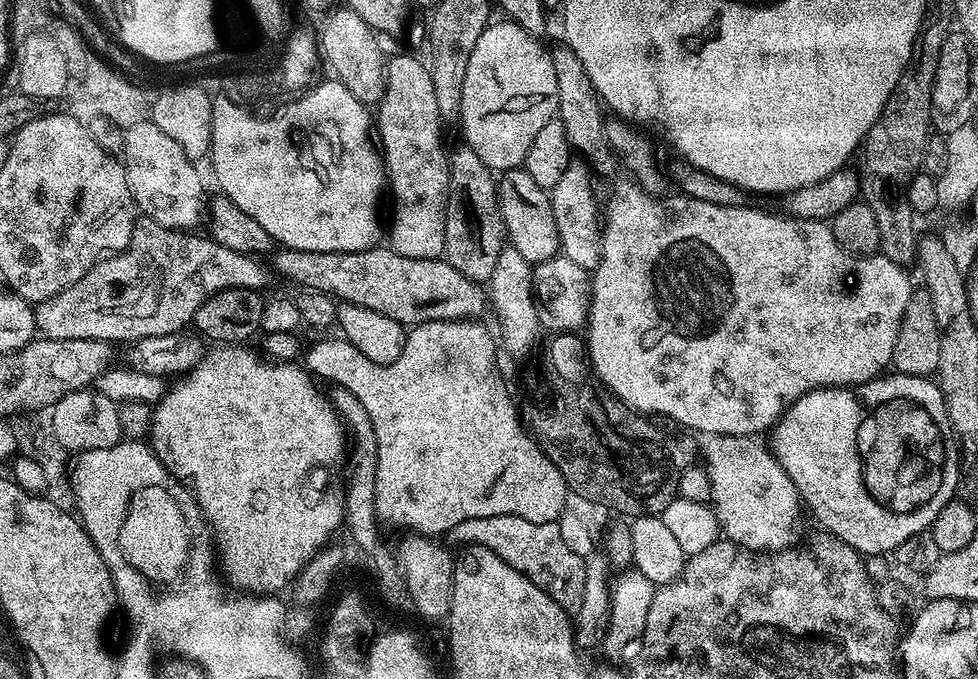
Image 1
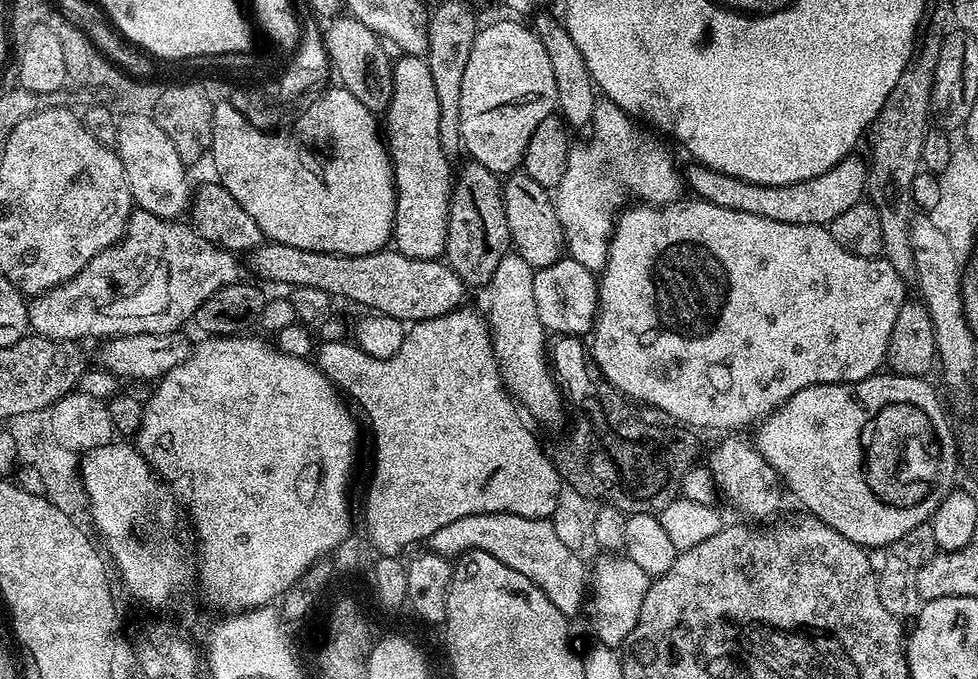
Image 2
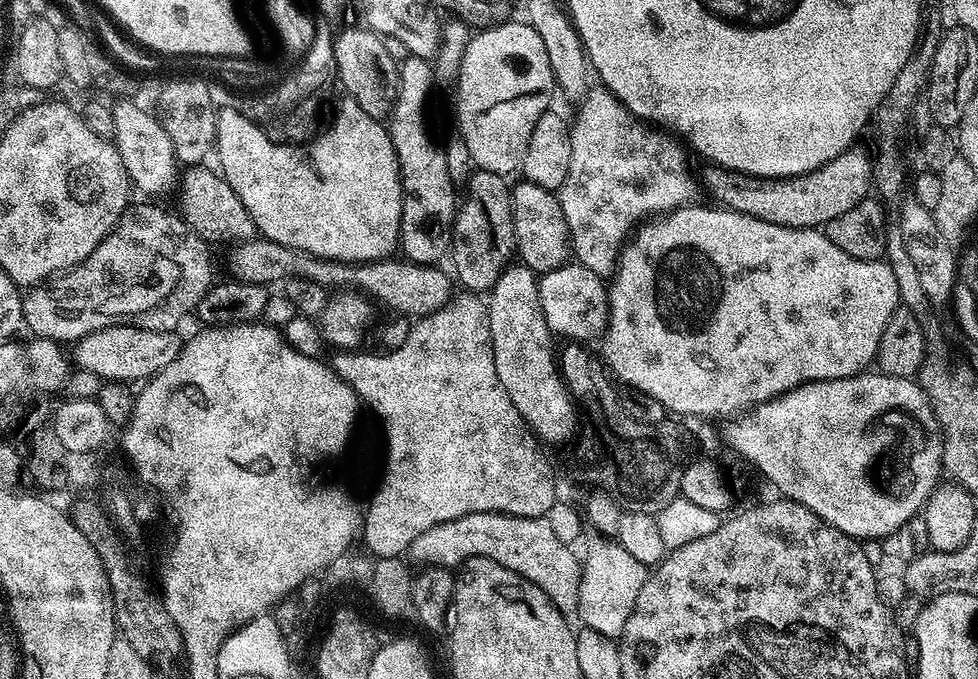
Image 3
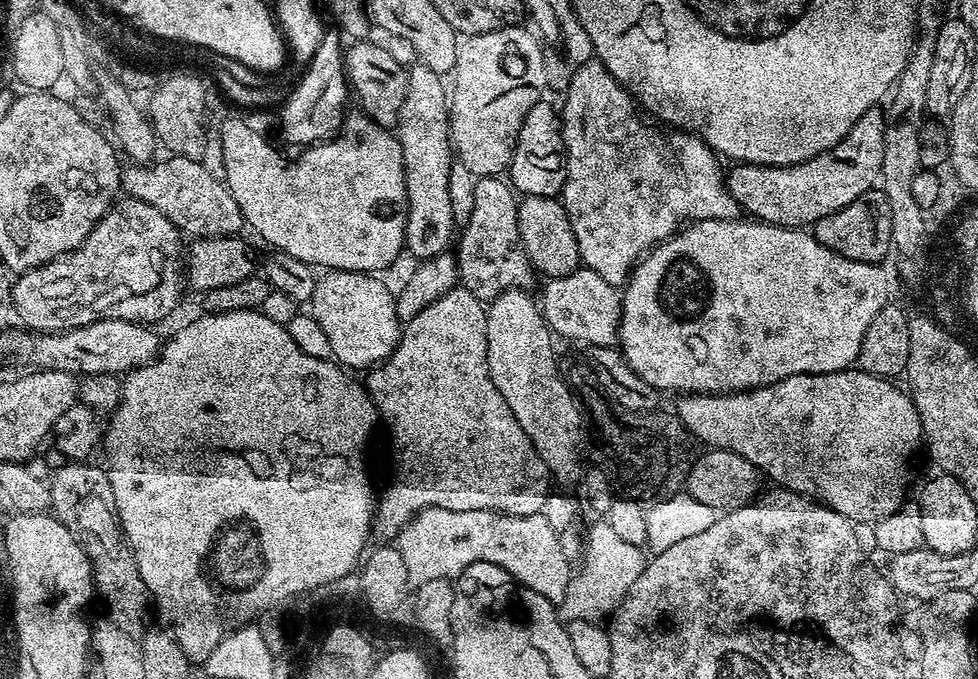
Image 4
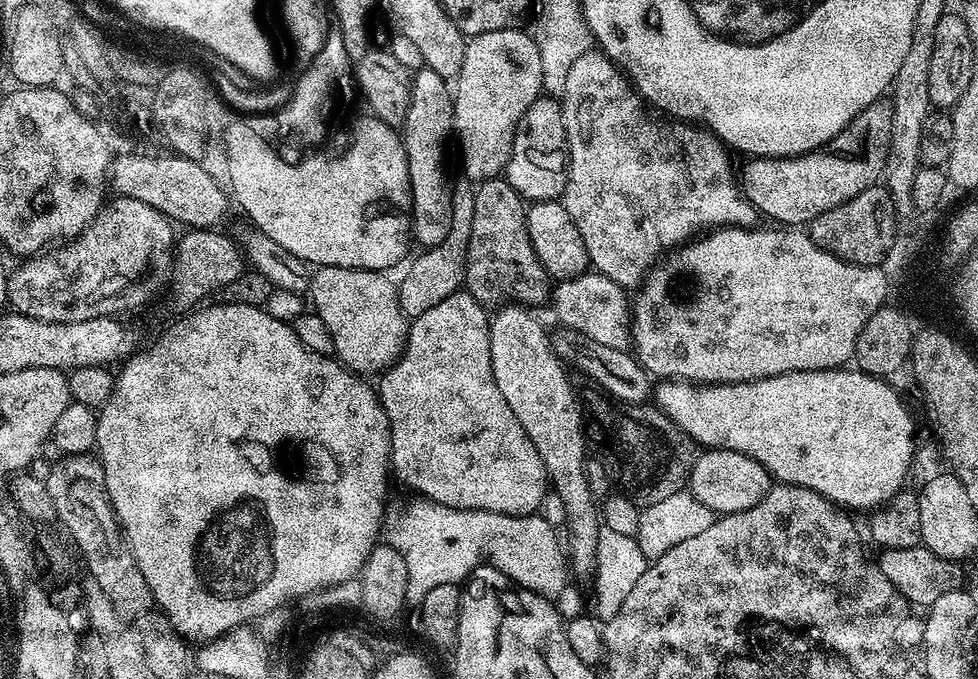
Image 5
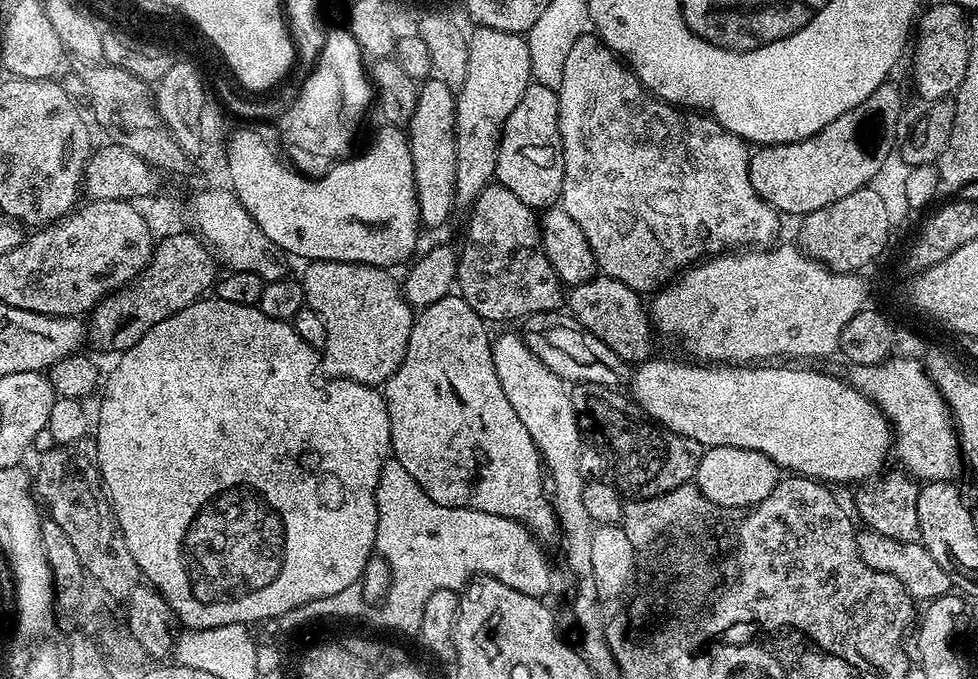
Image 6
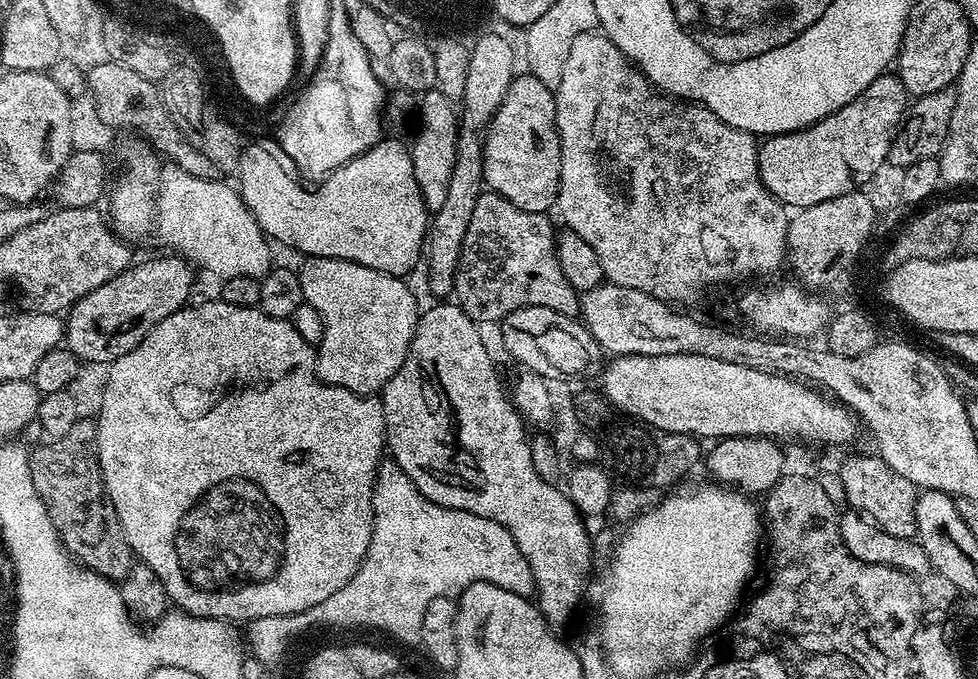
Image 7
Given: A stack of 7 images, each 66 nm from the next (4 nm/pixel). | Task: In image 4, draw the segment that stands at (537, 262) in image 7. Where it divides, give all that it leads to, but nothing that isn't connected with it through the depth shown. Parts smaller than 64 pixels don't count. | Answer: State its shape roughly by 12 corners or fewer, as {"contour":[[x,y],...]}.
{"contour":[[481,176],[454,255],[482,302],[531,289],[517,193]]}

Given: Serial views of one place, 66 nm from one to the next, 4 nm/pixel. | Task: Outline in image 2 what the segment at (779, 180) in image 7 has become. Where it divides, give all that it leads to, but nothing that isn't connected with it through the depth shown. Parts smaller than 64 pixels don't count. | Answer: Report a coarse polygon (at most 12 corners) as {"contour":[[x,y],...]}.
{"contour":[[845,158],[797,184],[751,184],[699,163],[685,185],[714,206],[828,225],[865,199],[868,169]]}

